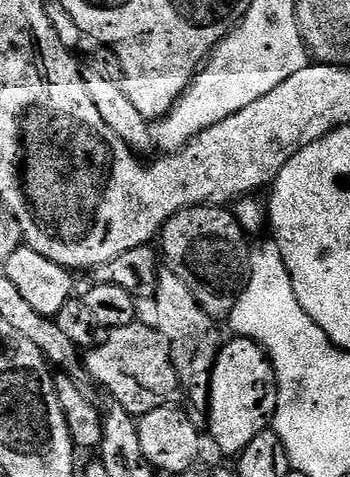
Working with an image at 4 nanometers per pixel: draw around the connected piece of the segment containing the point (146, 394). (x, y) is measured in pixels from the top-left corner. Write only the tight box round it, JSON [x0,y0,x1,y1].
[82,324,181,416]

